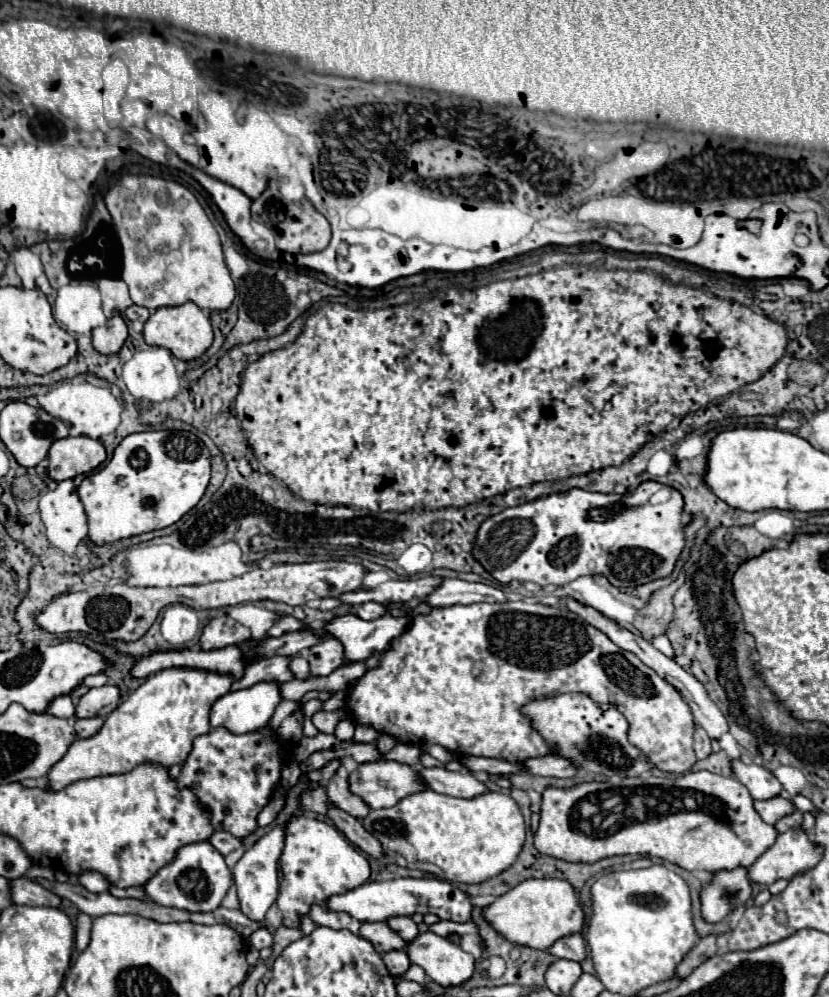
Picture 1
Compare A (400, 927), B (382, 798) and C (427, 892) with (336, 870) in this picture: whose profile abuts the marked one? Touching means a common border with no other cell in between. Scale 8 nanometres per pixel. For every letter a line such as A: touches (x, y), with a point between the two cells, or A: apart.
A: apart
B: apart
C: touches (345, 891)

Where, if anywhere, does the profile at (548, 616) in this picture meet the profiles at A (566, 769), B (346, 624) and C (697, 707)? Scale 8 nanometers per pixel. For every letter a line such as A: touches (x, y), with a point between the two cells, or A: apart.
A: touches (539, 757)
B: touches (395, 637)
C: touches (634, 655)

